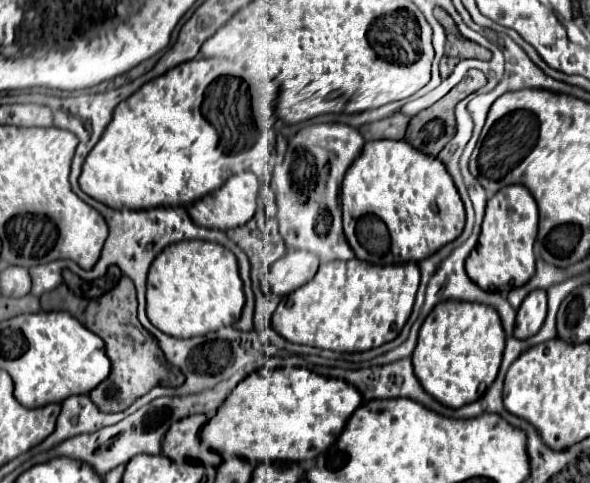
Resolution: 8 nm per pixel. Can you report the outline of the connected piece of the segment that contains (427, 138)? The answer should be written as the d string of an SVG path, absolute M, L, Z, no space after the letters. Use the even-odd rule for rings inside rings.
M471 69L471 71L467 73L467 77L465 77L457 87L453 87L441 101L437 101L433 107L421 111L419 115L415 115L415 117L411 119L411 123L409 123L409 127L407 127L405 141L407 141L409 145L413 145L413 147L415 147L417 151L421 151L421 153L427 153L427 155L433 155L433 157L439 155L439 151L441 151L441 149L453 139L453 135L455 135L455 105L457 105L461 99L469 97L471 93L479 91L483 85L485 85L485 75L483 75L481 71L477 71L477 69Z

